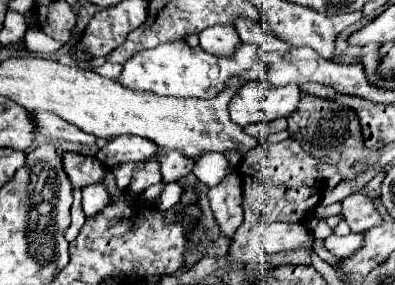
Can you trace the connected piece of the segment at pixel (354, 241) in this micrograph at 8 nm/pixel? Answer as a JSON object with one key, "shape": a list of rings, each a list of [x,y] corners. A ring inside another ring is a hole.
{"shape":[[[331,234],[329,238],[325,238],[323,242],[325,242],[325,246],[327,246],[327,250],[329,252],[333,252],[337,258],[341,258],[341,260],[345,260],[345,258],[349,258],[349,256],[353,256],[357,250],[361,250],[363,248],[363,234],[347,234],[347,236],[335,236],[335,234]]]}

